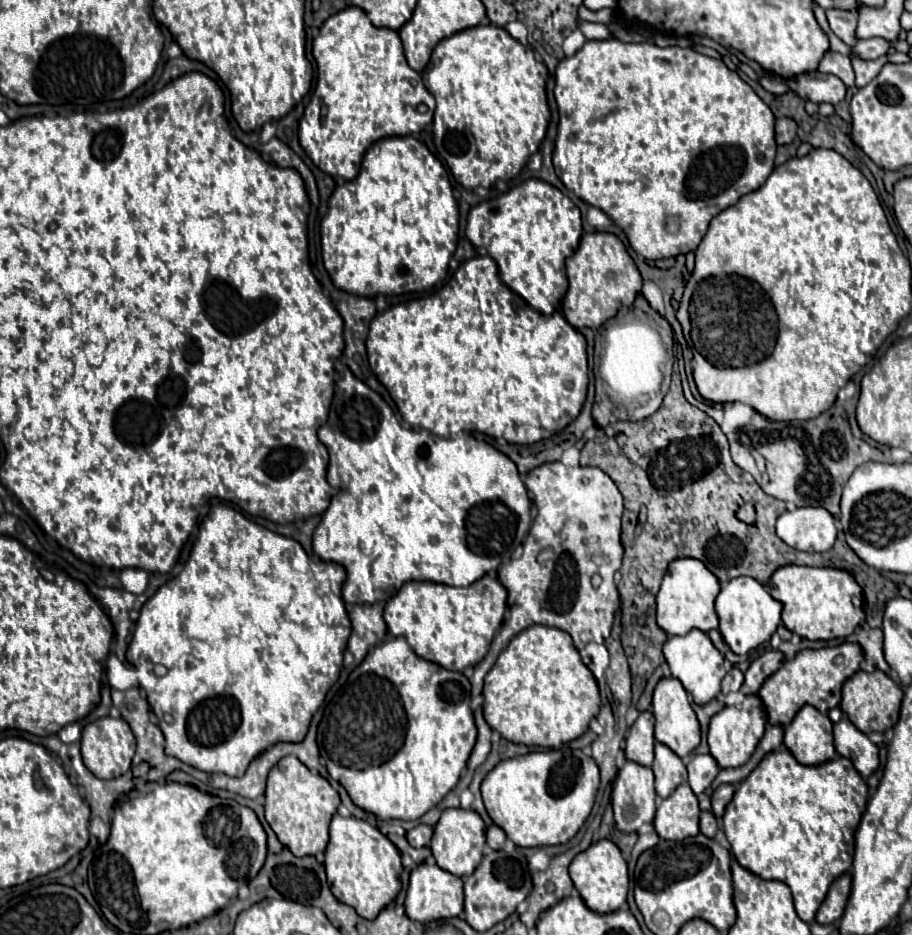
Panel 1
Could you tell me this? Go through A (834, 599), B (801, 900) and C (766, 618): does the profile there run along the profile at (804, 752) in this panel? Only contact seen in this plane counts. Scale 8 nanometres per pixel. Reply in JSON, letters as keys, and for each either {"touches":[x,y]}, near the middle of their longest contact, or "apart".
{"A":"apart","B":{"touches":[807,764]},"C":"apart"}

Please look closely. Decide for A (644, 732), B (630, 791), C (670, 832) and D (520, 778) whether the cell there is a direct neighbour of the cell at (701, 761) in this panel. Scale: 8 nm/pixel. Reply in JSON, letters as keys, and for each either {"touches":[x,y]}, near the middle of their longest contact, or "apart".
{"A":"apart","B":"apart","C":{"touches":[691,789]},"D":"apart"}

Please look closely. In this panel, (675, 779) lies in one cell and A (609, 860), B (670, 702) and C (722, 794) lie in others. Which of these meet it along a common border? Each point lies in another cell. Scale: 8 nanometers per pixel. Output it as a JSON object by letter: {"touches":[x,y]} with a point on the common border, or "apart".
{"A":"apart","B":{"touches":[671,749]},"C":"apart"}

